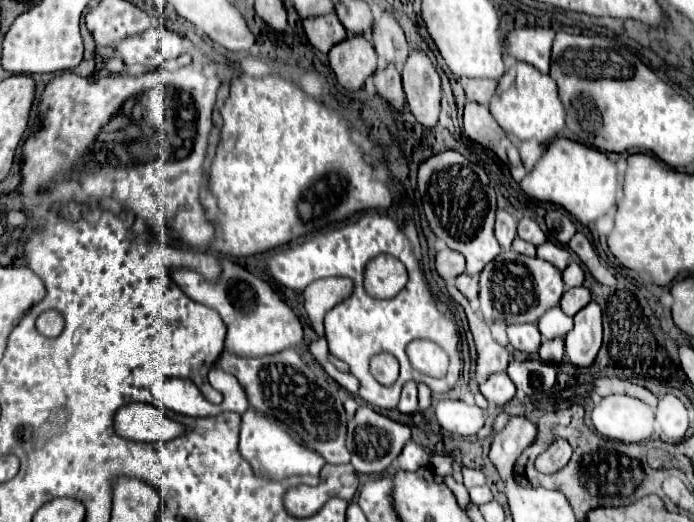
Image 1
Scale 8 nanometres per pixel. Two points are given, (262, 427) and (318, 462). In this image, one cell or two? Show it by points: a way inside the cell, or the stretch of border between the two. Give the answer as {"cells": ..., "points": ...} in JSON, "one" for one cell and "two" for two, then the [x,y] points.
{"cells":"one","points":[[288,453]]}

